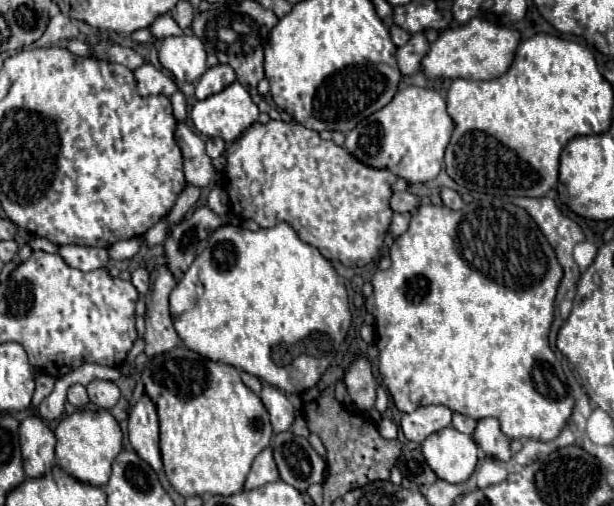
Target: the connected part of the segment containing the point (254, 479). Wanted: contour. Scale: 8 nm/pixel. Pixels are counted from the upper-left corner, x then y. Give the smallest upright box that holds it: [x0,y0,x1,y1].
[245,446,279,490]

